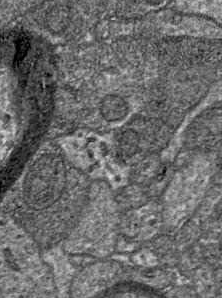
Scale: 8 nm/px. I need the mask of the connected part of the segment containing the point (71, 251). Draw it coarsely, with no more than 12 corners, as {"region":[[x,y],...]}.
{"region":[[92,181],[77,225],[61,243],[69,255],[108,259],[122,212],[117,193]]}

